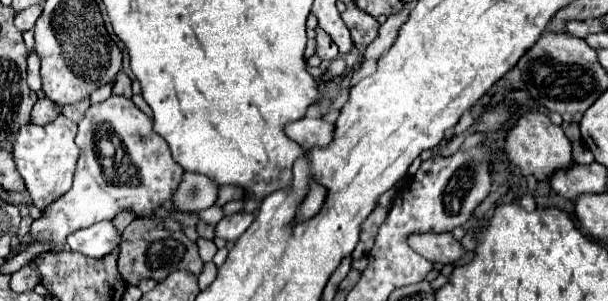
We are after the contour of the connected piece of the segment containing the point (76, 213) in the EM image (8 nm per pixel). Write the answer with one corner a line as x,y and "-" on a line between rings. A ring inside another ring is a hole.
111,95
107,101
89,107
85,117
79,121
77,145
81,149
81,157
79,157
79,167
75,171
73,187
61,199
51,203
45,209
45,215
31,225
29,233
33,235
33,243
51,243
55,247
55,251
59,251
65,245
65,239
69,233
89,227
103,219
113,219
121,209
133,209
135,215
149,217
149,215
153,215
155,207
159,207
163,201
171,199
173,191
181,183
183,167
179,167
179,163
175,163
175,159
171,159
171,151
169,151
167,143
161,139
161,135
157,135
153,131
153,121
141,109
137,109
137,105
125,95
-
105,129
113,131
121,139
121,147
125,151
125,157
121,161
113,159
113,169
105,169
97,155
97,135
103,133

